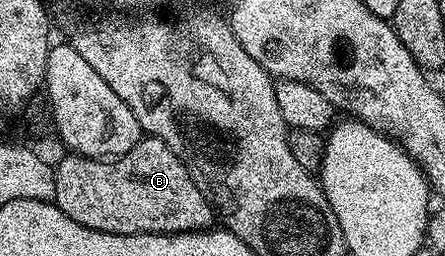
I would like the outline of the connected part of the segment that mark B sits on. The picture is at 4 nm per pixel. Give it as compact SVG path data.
M155 136L140 140L129 154L114 159L94 160L88 156L64 155L60 164L54 165L55 199L53 203L73 222L89 230L105 234L137 234L138 232L198 232L212 227L213 209L206 194L197 186L186 164Z

